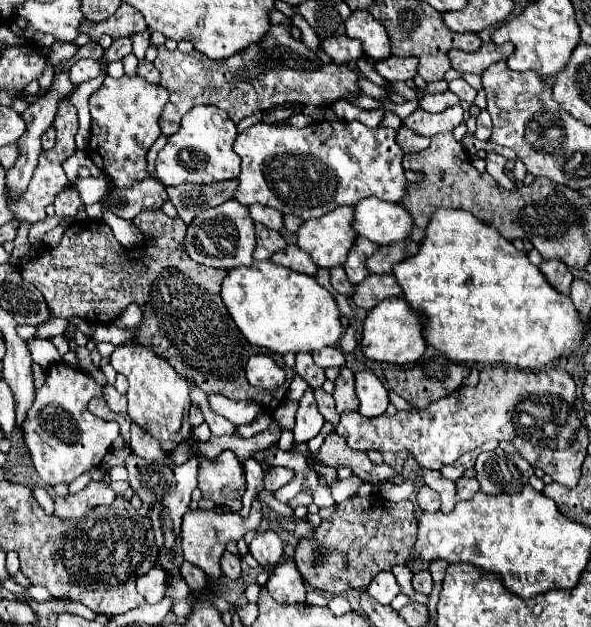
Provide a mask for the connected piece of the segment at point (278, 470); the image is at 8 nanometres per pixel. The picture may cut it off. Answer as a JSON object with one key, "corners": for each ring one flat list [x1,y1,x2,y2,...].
{"corners":[[269,467,265,473,265,489,267,491,277,491,279,487,287,485,295,477,293,469,287,467]]}

